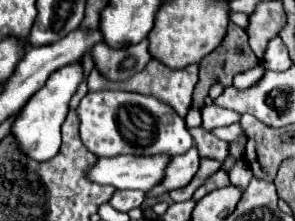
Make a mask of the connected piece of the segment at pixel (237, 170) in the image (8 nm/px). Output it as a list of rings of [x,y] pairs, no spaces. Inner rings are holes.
[[[238,160],[232,168],[230,168],[230,180],[234,186],[240,186],[240,190],[248,188],[248,182],[252,180],[252,170],[244,160]]]

